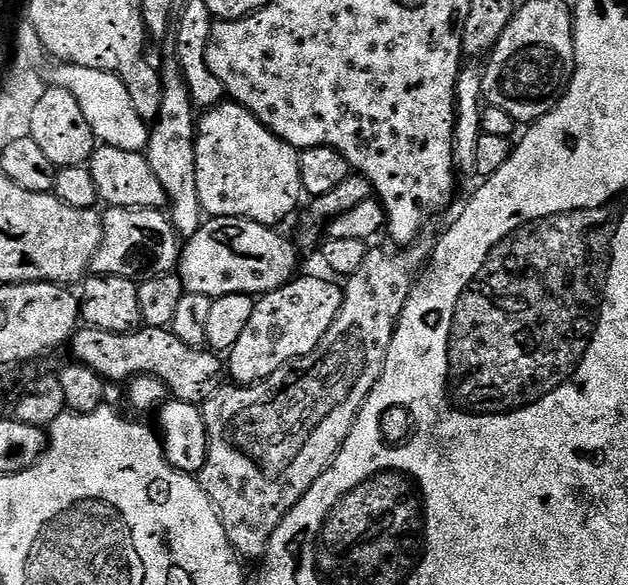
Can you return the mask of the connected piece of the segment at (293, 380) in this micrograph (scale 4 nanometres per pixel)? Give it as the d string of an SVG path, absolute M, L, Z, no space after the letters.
M419 240L406 248L390 249L368 249L365 256L365 264L361 264L361 268L357 268L357 272L346 279L343 292L343 307L337 316L337 320L329 328L329 332L323 338L323 343L311 354L306 354L304 358L298 358L292 362L286 362L284 366L277 368L277 372L273 372L273 376L269 376L264 382L256 382L253 386L226 385L222 390L214 394L208 402L202 403L201 409L208 430L208 456L203 469L197 474L197 477L201 485L203 485L203 491L209 495L211 502L219 510L219 518L223 522L225 532L229 536L231 547L235 549L240 559L248 560L247 558L255 558L255 560L259 560L266 554L271 537L277 532L281 520L285 520L285 516L298 504L301 496L305 496L305 492L309 492L311 485L326 472L331 466L331 461L339 455L339 450L345 444L345 440L349 436L349 432L353 428L361 408L367 403L368 396L373 392L373 388L385 368L385 360L389 356L391 341L395 335L395 330L399 327L399 318L403 314L405 304L411 298L417 275L424 269L425 263L430 259L432 247L430 245L426 246L423 240Z

